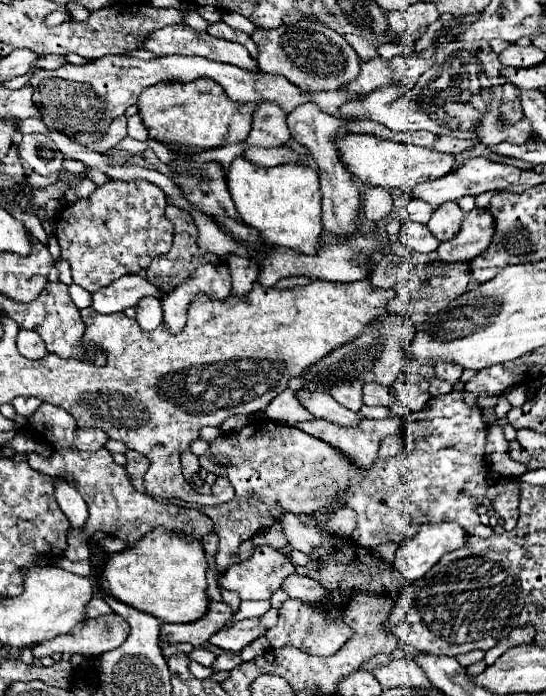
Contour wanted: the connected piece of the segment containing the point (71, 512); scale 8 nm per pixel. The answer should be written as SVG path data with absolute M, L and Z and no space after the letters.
M53 477L53 487L55 487L55 499L61 511L69 517L71 525L83 527L83 523L87 521L87 505L79 495L79 491L63 477Z

